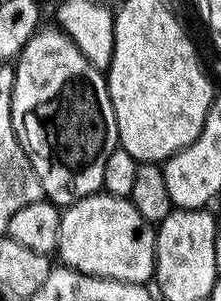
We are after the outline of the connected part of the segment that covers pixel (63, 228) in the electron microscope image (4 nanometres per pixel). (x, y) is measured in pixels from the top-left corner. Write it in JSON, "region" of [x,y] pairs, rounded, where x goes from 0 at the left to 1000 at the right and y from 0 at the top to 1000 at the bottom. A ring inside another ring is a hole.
{"region":[[[443,641],[362,661],[348,674],[317,674],[276,701],[253,844],[276,847],[271,870],[290,884],[380,914],[425,914],[452,927],[534,927],[561,940],[670,944],[692,927],[697,777],[697,757],[647,721],[629,721],[629,694],[611,694],[584,658],[543,661],[516,648]]]}

